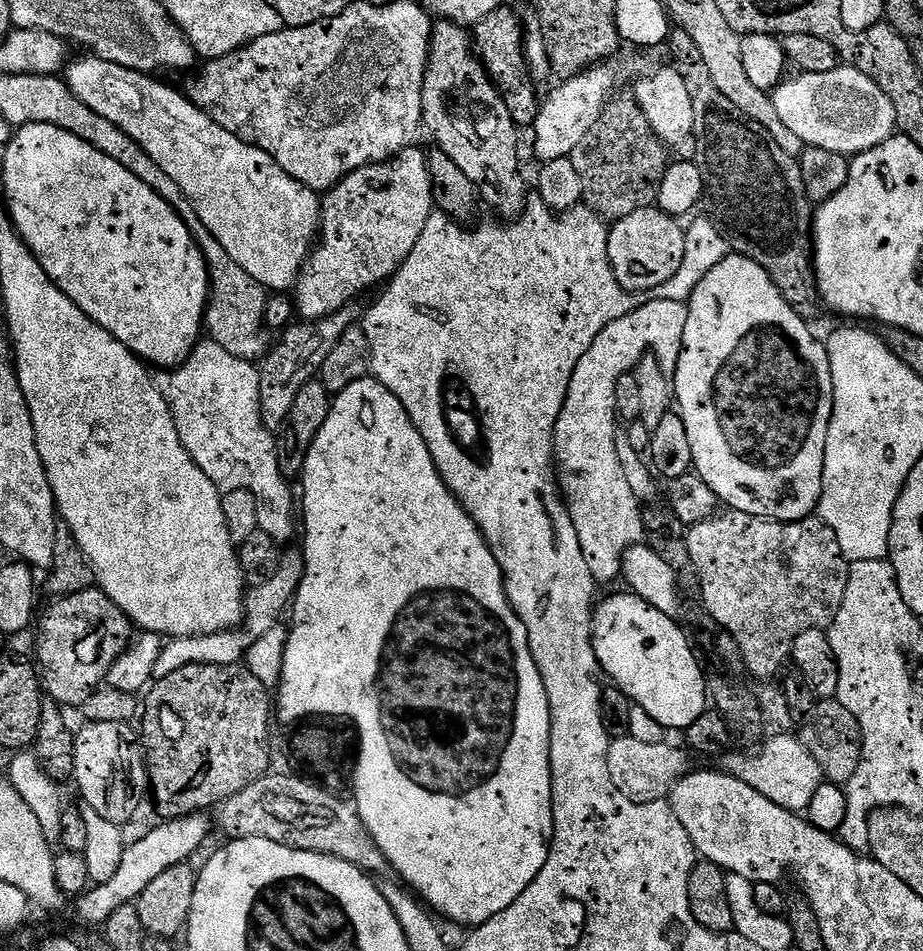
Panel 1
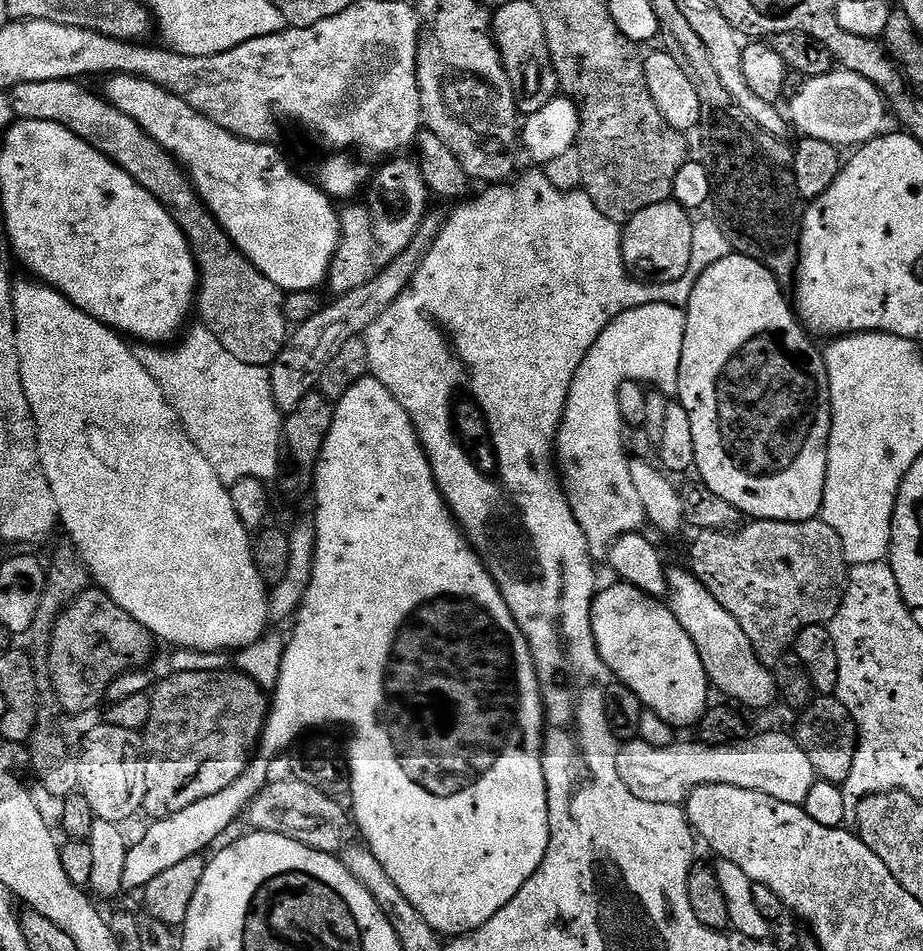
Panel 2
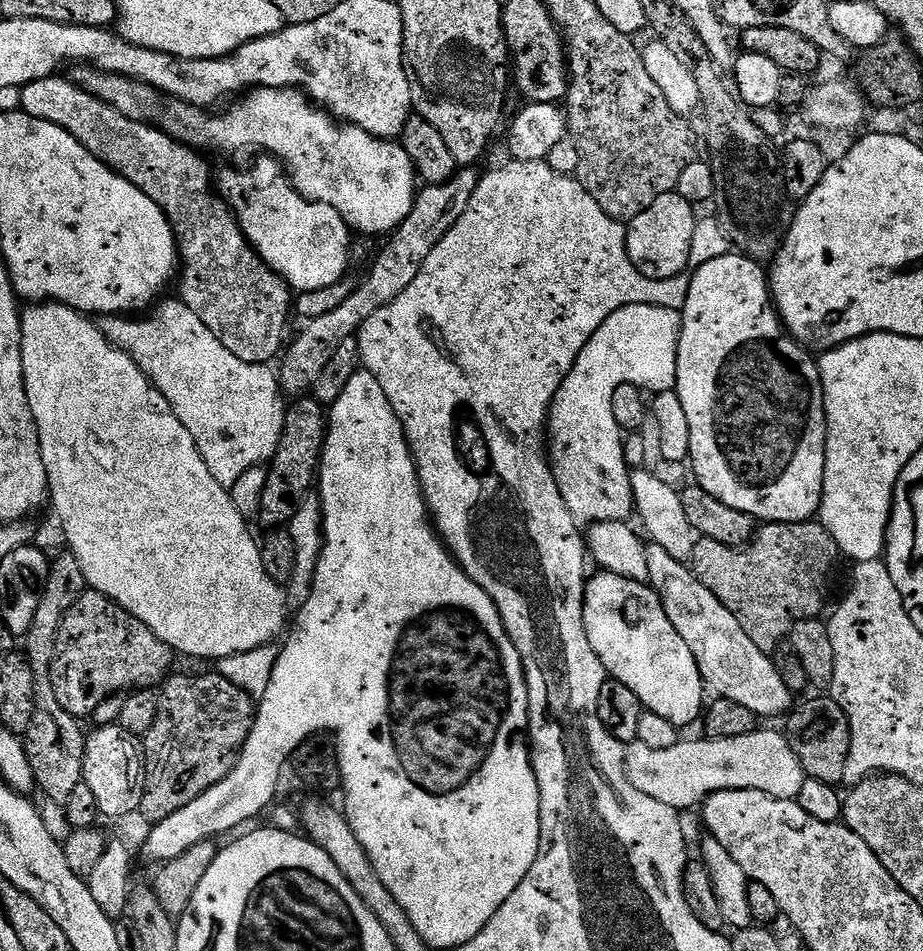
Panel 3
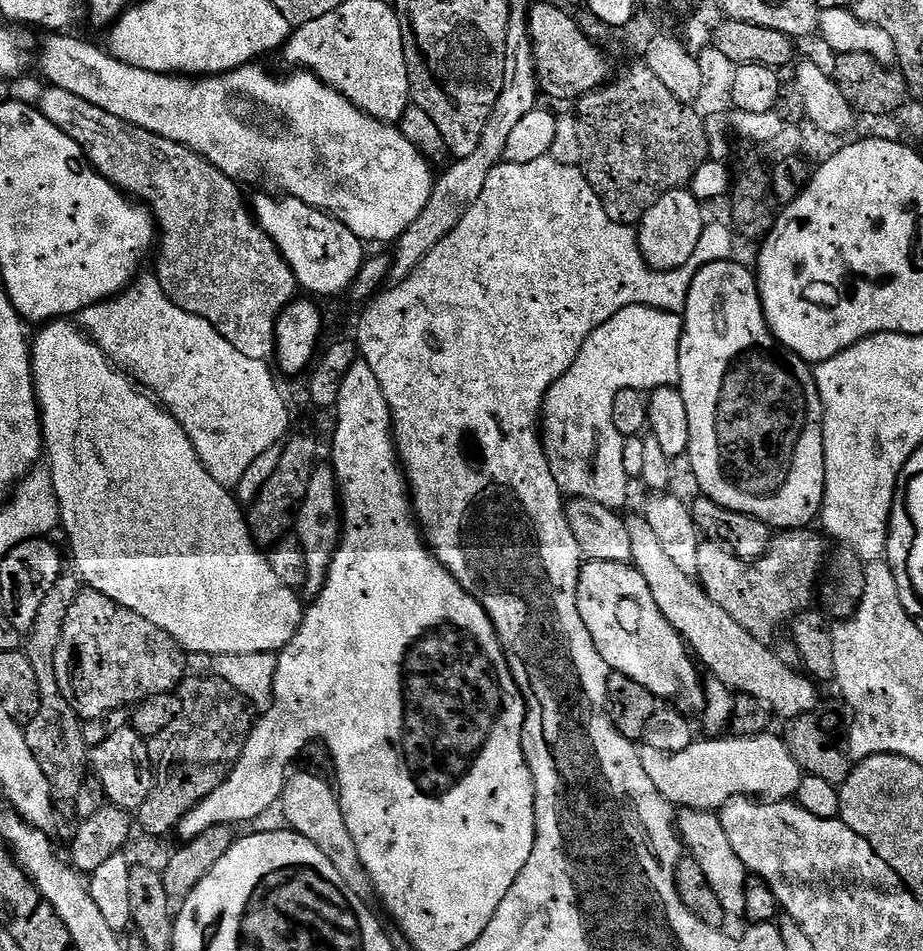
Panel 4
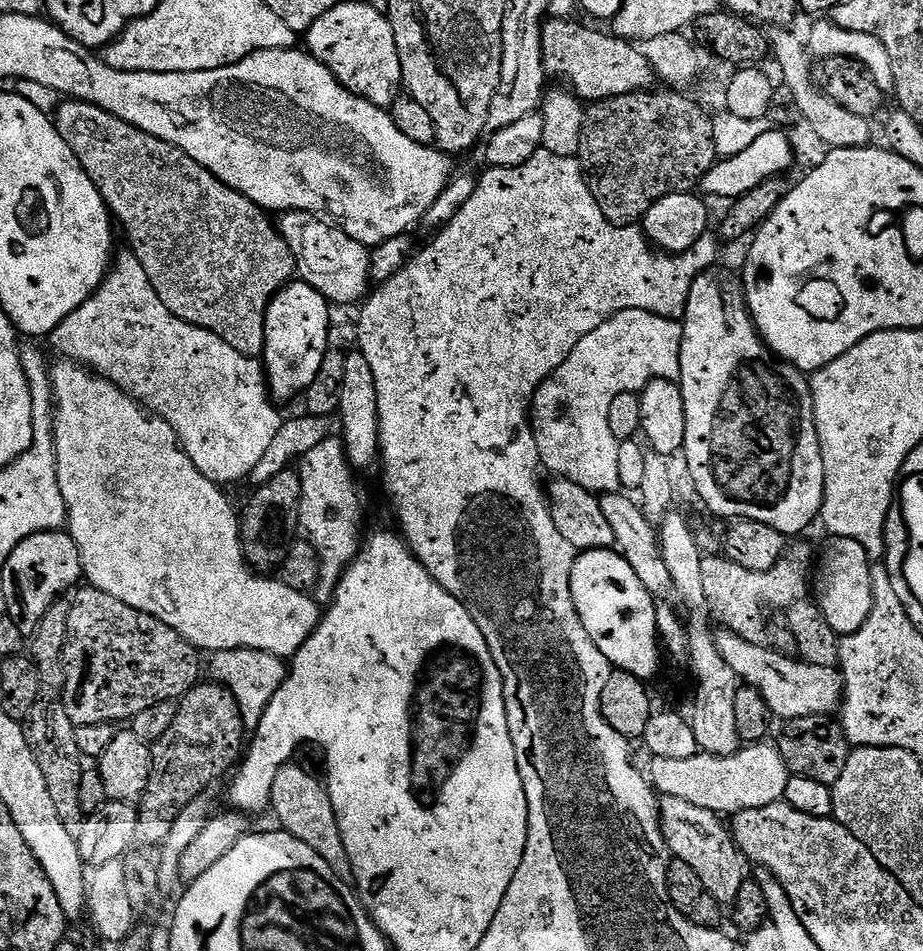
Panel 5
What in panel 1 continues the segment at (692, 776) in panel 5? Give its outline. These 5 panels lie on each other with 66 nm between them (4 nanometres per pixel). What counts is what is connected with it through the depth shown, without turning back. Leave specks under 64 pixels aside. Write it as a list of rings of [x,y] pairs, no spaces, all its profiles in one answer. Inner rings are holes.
[[[629,735],[615,737],[608,746],[610,778],[614,778],[614,786],[618,786],[618,790],[630,798],[630,802],[654,804],[657,800],[665,799],[689,771],[689,753],[681,748],[675,748],[671,742],[655,744],[638,742],[638,738]],[[795,735],[776,736],[773,740],[765,739],[755,750],[749,751],[752,752],[749,756],[744,753],[747,751],[736,751],[740,752],[729,751],[723,757],[723,771],[746,782],[746,786],[754,786],[758,794],[770,798],[770,802],[782,806],[787,812],[807,813],[818,786],[825,783],[818,762],[814,762],[814,754],[810,754],[810,750],[806,750],[806,746]]]

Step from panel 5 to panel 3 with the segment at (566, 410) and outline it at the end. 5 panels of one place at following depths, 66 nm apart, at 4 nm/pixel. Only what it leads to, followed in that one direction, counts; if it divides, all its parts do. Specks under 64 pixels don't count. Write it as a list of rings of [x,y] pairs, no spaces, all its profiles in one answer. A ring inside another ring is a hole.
[[[631,304],[614,310],[598,330],[594,338],[586,342],[582,354],[574,362],[570,374],[562,382],[558,394],[552,400],[546,425],[546,451],[552,465],[552,473],[558,482],[558,490],[566,502],[572,517],[581,525],[598,522],[627,521],[634,512],[632,503],[632,472],[623,457],[622,429],[614,422],[614,390],[623,384],[633,384],[641,390],[672,390],[676,387],[676,355],[680,341],[682,316],[662,306]]]

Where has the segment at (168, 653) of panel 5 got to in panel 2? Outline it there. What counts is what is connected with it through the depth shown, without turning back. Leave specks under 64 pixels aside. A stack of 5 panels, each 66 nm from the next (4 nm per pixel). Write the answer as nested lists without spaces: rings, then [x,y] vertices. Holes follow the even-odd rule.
[[[89,590],[79,596],[69,608],[65,608],[61,616],[57,616],[52,627],[52,643],[48,646],[48,677],[52,680],[52,688],[56,691],[58,702],[69,714],[88,712],[101,699],[105,699],[108,685],[114,682],[123,672],[140,670],[152,656],[154,637],[147,632],[122,606],[113,602],[106,593],[99,590]]]

